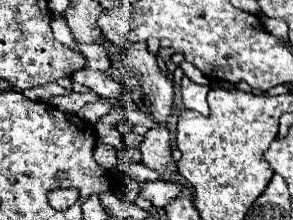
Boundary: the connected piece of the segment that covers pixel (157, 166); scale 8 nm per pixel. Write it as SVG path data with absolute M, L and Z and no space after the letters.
M164 125L150 129L144 135L144 143L140 147L142 151L142 163L162 175L166 175L166 179L178 175L176 163L172 161L172 151L170 151L170 133Z

